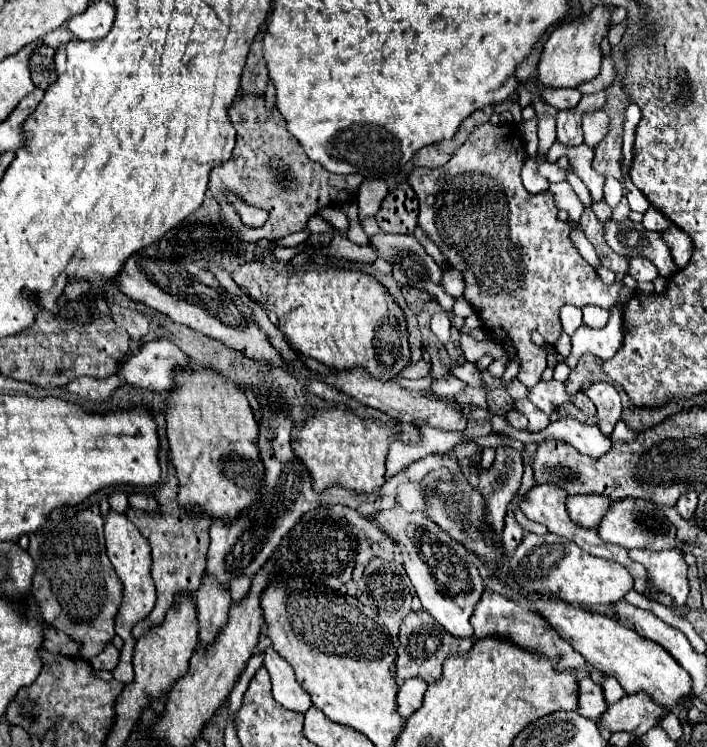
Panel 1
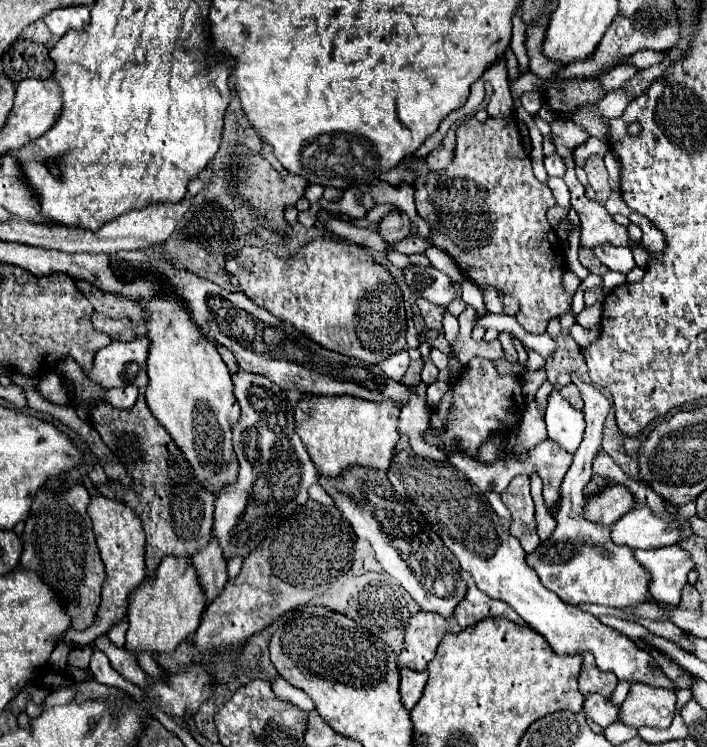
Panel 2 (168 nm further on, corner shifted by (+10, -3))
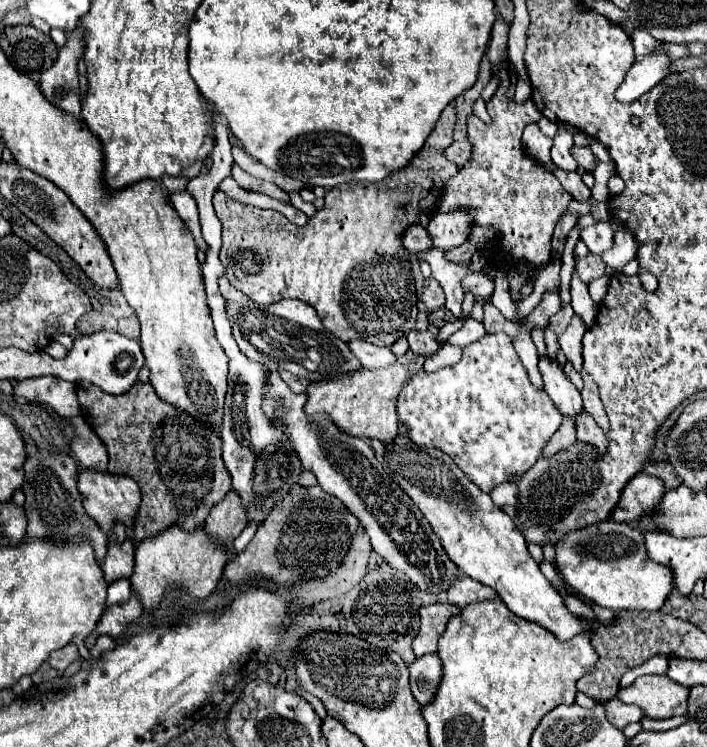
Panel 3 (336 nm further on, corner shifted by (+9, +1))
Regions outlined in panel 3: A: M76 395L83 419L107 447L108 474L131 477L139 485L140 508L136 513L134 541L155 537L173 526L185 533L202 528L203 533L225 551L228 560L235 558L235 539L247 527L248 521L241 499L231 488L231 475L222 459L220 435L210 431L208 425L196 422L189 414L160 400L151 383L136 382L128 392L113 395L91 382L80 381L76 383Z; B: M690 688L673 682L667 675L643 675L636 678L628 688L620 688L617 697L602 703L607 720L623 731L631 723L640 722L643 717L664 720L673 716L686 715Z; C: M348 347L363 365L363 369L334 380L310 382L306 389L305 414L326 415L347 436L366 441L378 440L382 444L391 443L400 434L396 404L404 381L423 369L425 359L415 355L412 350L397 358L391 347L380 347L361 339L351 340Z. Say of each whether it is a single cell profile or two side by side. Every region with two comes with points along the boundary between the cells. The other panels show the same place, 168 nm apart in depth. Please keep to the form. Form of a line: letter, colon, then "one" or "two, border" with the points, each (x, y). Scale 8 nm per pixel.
A: two, border (231, 491), (210, 510), (205, 518), (203, 527)
B: two, border (616, 697), (624, 703), (636, 705), (644, 716)
C: two, border (398, 358), (394, 364), (387, 367), (363, 369)

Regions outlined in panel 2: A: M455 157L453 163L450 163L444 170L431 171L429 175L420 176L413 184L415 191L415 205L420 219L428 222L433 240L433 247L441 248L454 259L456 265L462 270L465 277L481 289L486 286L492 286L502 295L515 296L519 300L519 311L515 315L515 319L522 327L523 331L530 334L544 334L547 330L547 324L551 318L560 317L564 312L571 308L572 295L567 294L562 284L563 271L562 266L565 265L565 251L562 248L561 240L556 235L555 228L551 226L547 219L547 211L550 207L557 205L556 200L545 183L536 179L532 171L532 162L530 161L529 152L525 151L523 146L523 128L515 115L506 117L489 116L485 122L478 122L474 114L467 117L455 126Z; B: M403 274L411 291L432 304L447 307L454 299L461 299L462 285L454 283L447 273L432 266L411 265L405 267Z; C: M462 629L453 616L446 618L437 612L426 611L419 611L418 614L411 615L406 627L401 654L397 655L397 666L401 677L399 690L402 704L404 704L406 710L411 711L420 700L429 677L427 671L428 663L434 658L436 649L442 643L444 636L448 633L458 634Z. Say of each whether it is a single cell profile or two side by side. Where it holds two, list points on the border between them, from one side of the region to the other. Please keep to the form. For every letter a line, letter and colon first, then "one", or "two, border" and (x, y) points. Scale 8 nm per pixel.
A: one
B: one
C: two, border (399, 667), (413, 669), (426, 670)

